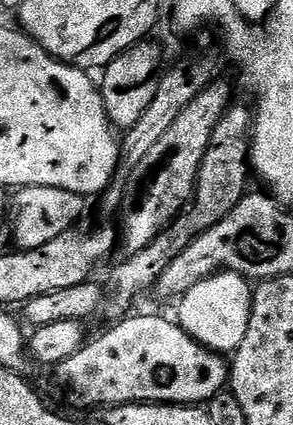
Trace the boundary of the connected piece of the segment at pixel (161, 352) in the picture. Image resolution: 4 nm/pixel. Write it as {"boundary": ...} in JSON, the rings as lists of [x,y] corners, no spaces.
{"boundary":[[[144,314],[141,318],[125,317],[117,321],[101,338],[85,343],[70,360],[55,367],[54,374],[64,385],[68,398],[76,406],[129,406],[131,402],[145,404],[171,404],[173,406],[195,406],[208,404],[220,389],[230,382],[230,366],[215,350],[207,350],[198,344],[175,321],[167,322],[164,318],[155,318],[152,314]]]}

